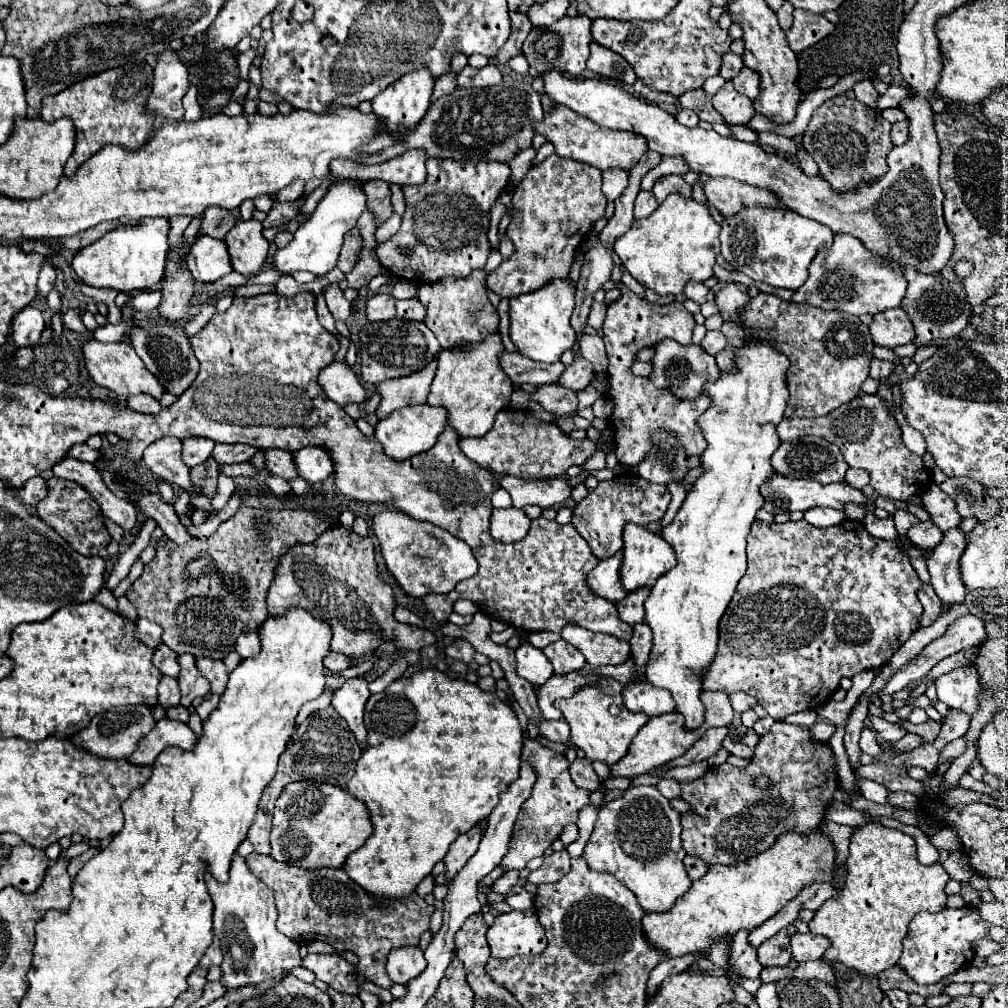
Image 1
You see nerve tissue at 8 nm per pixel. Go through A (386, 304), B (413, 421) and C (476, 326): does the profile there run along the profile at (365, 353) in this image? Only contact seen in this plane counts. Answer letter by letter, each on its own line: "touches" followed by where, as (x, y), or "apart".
A: touches (382, 321)
B: apart
C: touches (433, 333)

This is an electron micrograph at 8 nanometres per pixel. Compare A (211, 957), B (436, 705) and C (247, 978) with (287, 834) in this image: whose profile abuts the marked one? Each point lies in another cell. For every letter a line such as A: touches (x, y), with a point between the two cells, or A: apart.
A: apart
B: touches (370, 820)
C: apart

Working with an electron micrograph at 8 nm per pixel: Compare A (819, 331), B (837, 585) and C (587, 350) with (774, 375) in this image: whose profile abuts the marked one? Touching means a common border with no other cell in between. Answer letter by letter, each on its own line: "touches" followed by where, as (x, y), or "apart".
A: touches (778, 352)
B: touches (729, 604)
C: apart

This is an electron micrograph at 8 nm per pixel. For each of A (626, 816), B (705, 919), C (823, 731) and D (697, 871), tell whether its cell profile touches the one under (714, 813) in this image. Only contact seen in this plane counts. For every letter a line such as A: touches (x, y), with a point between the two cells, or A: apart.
A: touches (680, 835)
B: touches (767, 848)
C: touches (814, 739)
D: touches (699, 857)

